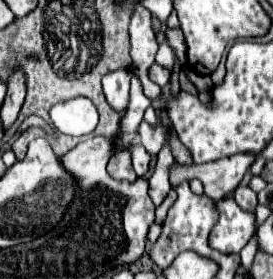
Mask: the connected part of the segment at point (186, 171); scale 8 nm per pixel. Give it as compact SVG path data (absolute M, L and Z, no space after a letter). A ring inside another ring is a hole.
M231 155L213 163L205 163L205 165L177 165L171 171L171 179L173 183L181 183L185 179L199 179L205 187L205 195L213 201L223 199L227 193L235 191L237 185L241 183L243 175L247 173L247 169L251 167L251 163L255 161L257 155Z

